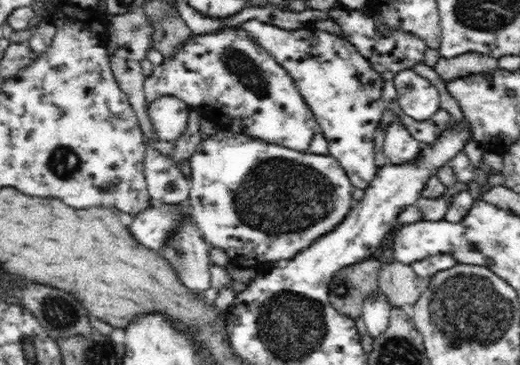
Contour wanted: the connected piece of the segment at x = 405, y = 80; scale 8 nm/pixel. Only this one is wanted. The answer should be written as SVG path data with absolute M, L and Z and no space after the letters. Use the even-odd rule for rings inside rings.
M403 68L393 76L402 111L413 120L425 121L440 109L440 94L429 80Z

